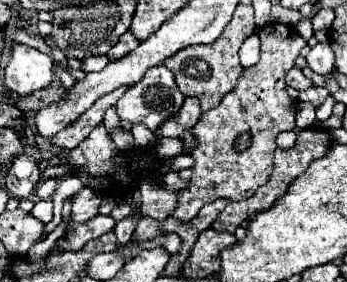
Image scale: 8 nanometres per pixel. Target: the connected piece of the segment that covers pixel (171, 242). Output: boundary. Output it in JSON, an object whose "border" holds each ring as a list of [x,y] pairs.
{"border":[[[163,234],[163,236],[157,236],[157,242],[163,242],[163,248],[171,250],[171,254],[179,252],[179,236],[175,236],[175,234]]]}

